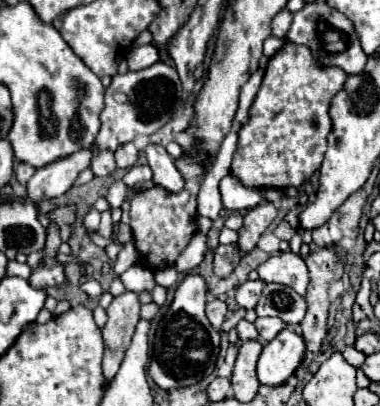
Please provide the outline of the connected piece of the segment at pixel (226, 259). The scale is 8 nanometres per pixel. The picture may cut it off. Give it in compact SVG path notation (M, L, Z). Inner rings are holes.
M219 245L215 249L215 261L213 261L213 269L217 277L229 277L231 271L239 265L241 259L241 251L237 245Z

